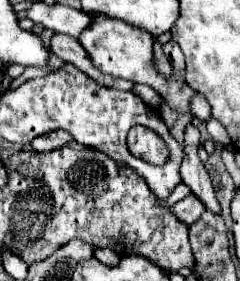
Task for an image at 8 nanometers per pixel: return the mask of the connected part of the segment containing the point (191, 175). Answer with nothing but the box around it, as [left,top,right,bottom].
[180,124,220,213]

